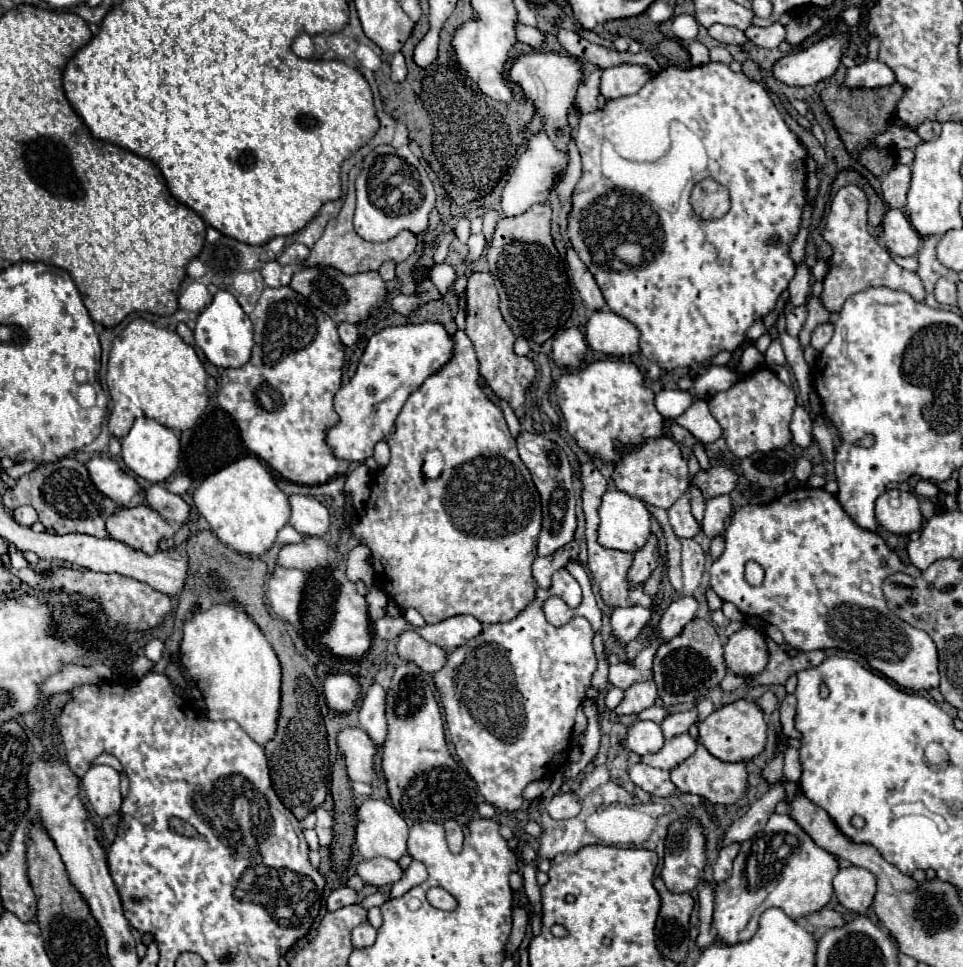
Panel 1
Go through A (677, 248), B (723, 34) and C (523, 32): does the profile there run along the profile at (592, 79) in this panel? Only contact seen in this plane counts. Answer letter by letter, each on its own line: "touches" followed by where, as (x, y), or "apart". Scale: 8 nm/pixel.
A: touches (588, 113)
B: apart
C: apart

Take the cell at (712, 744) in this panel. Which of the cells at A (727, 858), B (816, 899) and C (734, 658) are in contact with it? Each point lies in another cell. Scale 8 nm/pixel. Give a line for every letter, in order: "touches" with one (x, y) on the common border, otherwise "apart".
A: apart
B: apart
C: apart

